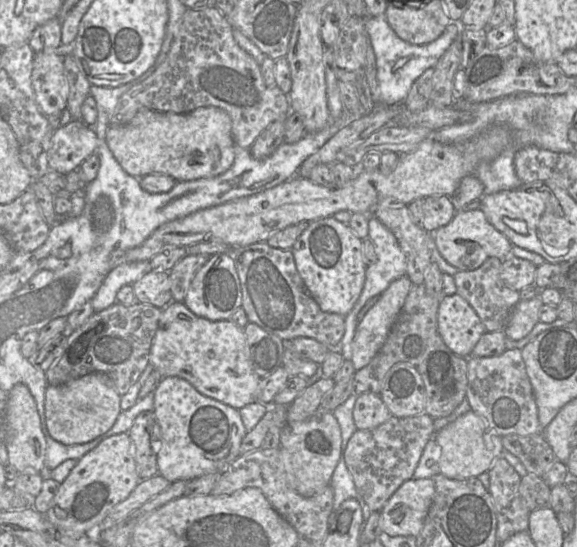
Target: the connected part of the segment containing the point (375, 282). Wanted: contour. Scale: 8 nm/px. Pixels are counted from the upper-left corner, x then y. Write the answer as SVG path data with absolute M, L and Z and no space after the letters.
M369 216L368 219L368 238L374 243L377 260L375 263L366 267L365 282L362 292L351 311L345 316L345 333L337 348L343 358L350 361L352 359L352 341L358 324L358 313L371 298L379 297L391 282L407 273L406 257L396 237L375 216Z

